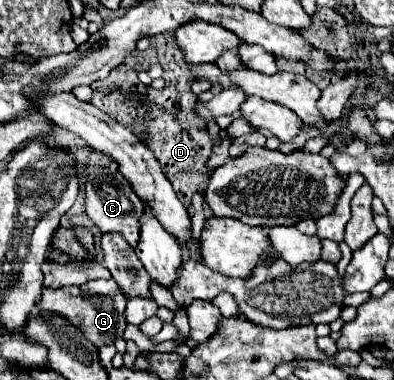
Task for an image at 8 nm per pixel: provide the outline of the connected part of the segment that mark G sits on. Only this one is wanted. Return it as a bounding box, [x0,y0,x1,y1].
[38,279,128,349]

